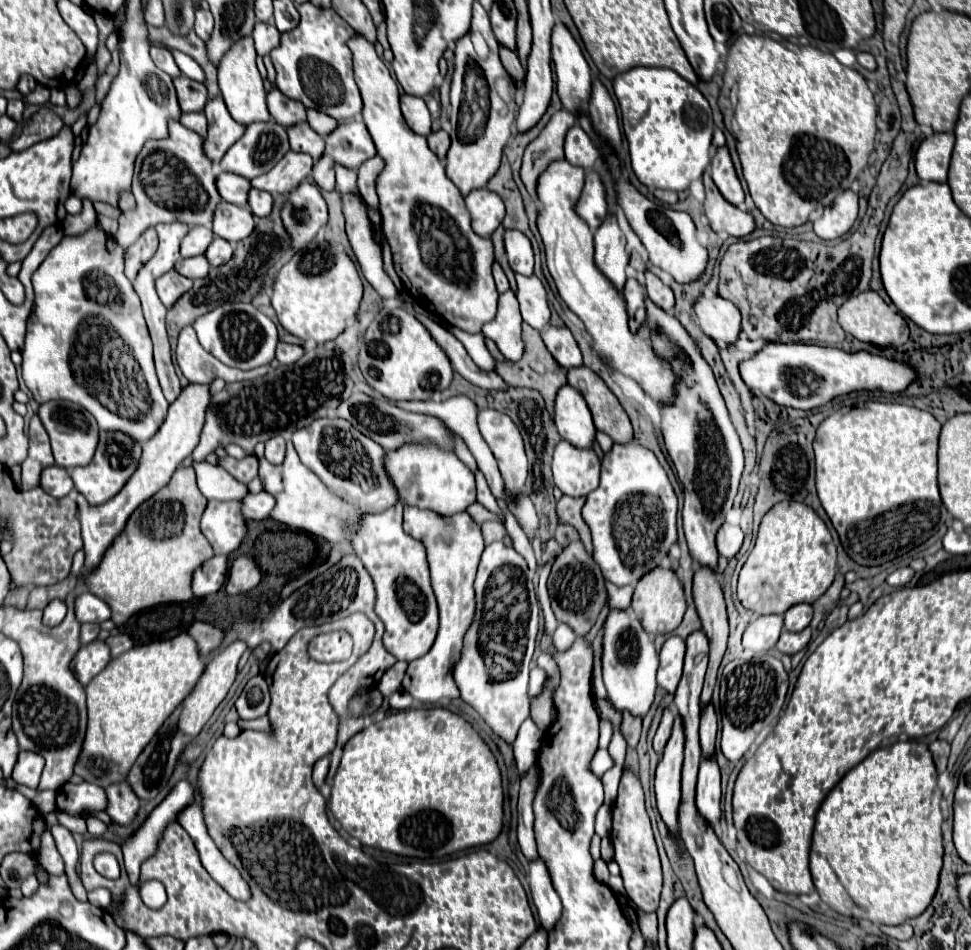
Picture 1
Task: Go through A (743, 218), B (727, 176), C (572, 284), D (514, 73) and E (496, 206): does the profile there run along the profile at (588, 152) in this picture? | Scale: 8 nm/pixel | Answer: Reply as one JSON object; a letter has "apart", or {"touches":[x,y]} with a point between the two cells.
{"A":"apart","B":"apart","C":{"touches":[574,165]},"D":"apart","E":"apart"}

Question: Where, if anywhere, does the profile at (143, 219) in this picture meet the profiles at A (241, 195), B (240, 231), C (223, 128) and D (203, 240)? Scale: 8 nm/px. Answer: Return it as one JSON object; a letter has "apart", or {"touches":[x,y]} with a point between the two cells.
{"A":{"touches":[216,187]},"B":{"touches":[213,213]},"C":{"touches":[206,153]},"D":{"touches":[201,225]}}

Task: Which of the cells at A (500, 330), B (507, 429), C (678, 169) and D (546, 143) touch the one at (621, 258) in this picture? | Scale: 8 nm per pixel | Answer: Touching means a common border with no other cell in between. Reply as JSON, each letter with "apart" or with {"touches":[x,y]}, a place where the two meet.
{"A":"apart","B":"apart","C":"apart","D":"apart"}

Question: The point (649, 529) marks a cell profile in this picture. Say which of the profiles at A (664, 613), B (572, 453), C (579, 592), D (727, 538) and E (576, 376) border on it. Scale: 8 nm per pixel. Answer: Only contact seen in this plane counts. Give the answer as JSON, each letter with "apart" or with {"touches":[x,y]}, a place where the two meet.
{"A":{"touches":[647,572]},"B":{"touches":[599,480]},"C":{"touches":[598,566]},"D":"apart","E":{"touches":[624,444]}}

